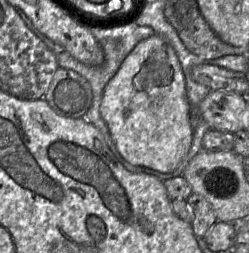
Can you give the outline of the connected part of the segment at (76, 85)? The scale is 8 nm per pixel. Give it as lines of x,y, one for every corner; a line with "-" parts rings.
59,67
44,99
60,116
82,118
92,103
90,84
71,69

